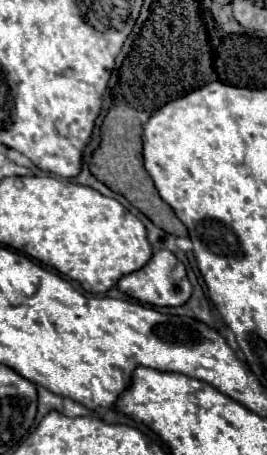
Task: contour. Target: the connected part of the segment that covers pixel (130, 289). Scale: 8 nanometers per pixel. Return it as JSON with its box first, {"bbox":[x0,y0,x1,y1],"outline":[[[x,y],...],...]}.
{"bbox":[118,250,192,306],"outline":[[[168,250],[154,252],[154,256],[150,258],[150,262],[144,268],[140,268],[120,280],[118,290],[138,302],[152,304],[152,306],[182,306],[192,294],[192,286],[188,282],[184,264]]]}

